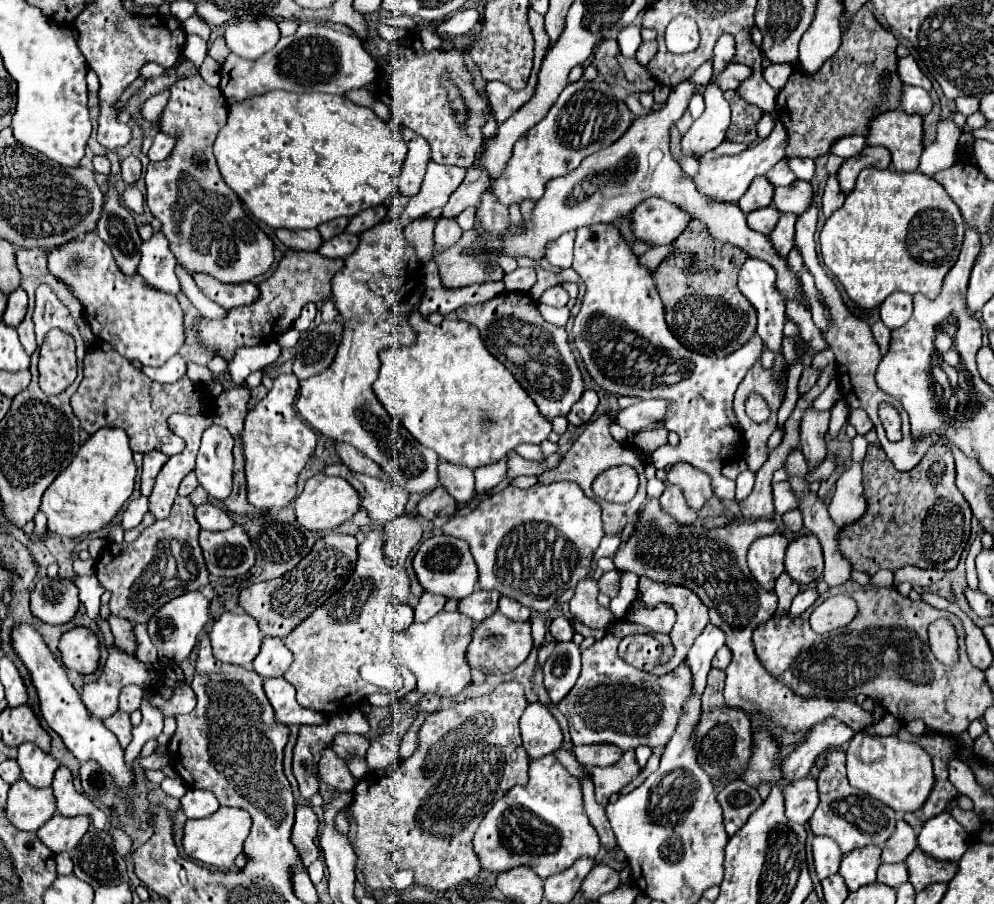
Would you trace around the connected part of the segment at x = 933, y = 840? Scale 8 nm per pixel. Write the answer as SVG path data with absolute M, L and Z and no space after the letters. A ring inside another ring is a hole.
M948 812L930 818L918 834L918 846L926 854L948 862L958 862L970 840L970 834Z

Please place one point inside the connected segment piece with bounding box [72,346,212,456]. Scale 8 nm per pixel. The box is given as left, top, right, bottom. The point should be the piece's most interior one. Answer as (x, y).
(113, 394)

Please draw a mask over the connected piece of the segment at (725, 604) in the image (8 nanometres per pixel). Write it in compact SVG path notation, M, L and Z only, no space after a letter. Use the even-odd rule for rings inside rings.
M646 498L634 522L634 532L630 534L626 544L616 552L614 564L620 572L632 572L636 576L652 578L654 582L670 582L676 586L684 586L706 604L710 612L710 622L724 630L726 646L732 650L732 662L726 668L724 688L724 698L728 706L742 708L748 714L768 714L776 724L792 732L810 730L814 724L830 716L836 716L854 732L860 732L876 724L872 712L866 712L862 706L850 700L834 702L824 698L798 696L780 680L772 678L772 674L768 674L768 670L764 670L764 666L760 666L760 660L756 658L752 646L752 632L758 624L774 616L778 596L774 590L764 590L752 578L746 564L746 552L756 538L776 530L778 522L774 518L742 520L712 530L698 524L680 526L670 514L662 512L658 498Z

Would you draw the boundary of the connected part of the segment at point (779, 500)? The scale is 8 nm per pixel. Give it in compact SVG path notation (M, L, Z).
M788 482L774 484L774 506L778 514L786 514L798 508L798 496L794 494L794 490L790 490Z

